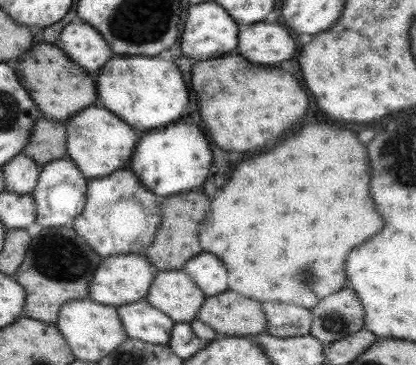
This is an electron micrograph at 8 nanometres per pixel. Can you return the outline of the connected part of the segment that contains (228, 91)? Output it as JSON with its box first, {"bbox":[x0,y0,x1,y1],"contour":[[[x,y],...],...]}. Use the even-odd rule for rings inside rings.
{"bbox":[191,53,307,153],"contour":[[[237,53],[196,61],[191,66],[191,91],[195,93],[199,115],[211,141],[223,151],[243,153],[265,147],[307,111],[307,93],[281,69],[245,63]]]}

